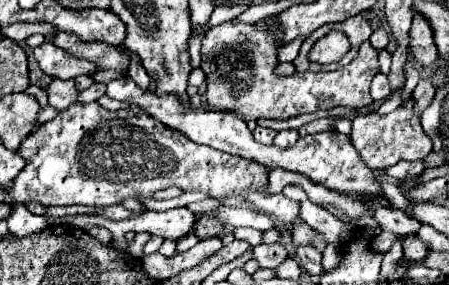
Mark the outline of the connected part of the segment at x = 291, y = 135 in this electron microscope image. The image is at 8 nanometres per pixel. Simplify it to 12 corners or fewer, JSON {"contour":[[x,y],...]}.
{"contour":[[282,130],[274,144],[284,148],[298,140],[298,130]]}

